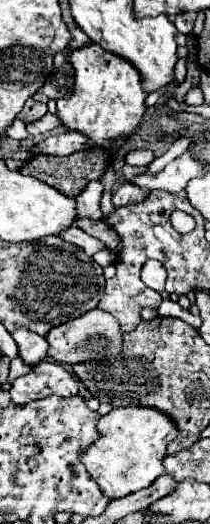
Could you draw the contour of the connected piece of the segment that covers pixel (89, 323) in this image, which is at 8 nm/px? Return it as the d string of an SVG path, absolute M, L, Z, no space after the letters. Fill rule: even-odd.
M98 307L68 323L52 327L46 339L50 343L48 355L54 361L66 363L66 365L76 365L76 363L86 363L86 361L96 361L96 359L114 359L122 351L120 323L116 323L116 317L108 315L108 311L100 311Z

